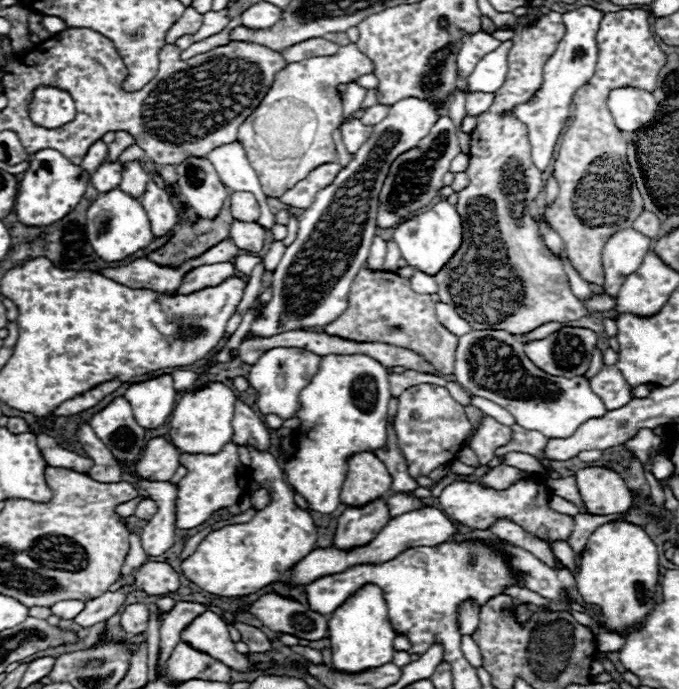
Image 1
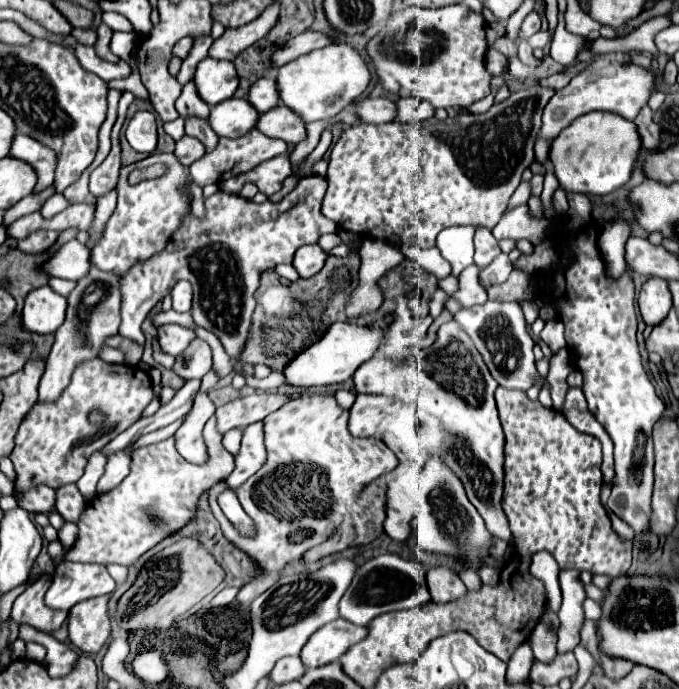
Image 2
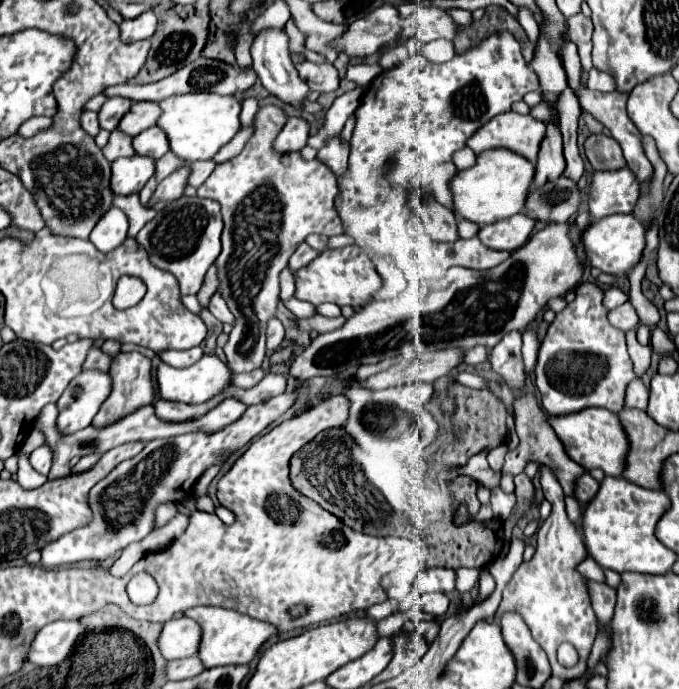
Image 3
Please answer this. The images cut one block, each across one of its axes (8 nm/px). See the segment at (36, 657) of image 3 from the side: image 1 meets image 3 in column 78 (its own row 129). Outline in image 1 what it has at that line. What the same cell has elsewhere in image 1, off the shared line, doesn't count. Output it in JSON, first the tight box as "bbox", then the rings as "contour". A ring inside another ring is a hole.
{"bbox":[608,88,658,132],"contour":[[[614,88],[608,96],[608,110],[620,130],[634,132],[654,120],[658,102],[652,92],[638,88]]]}

